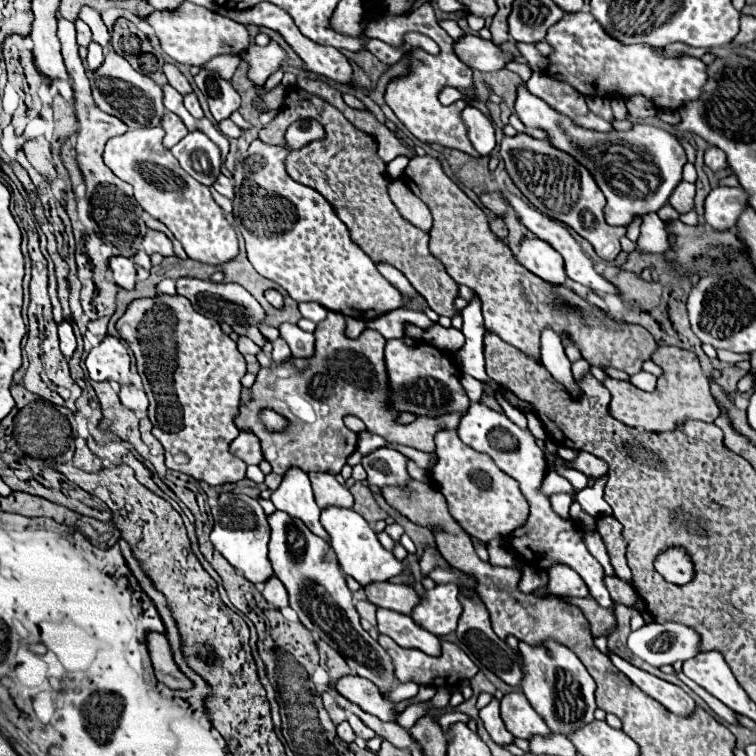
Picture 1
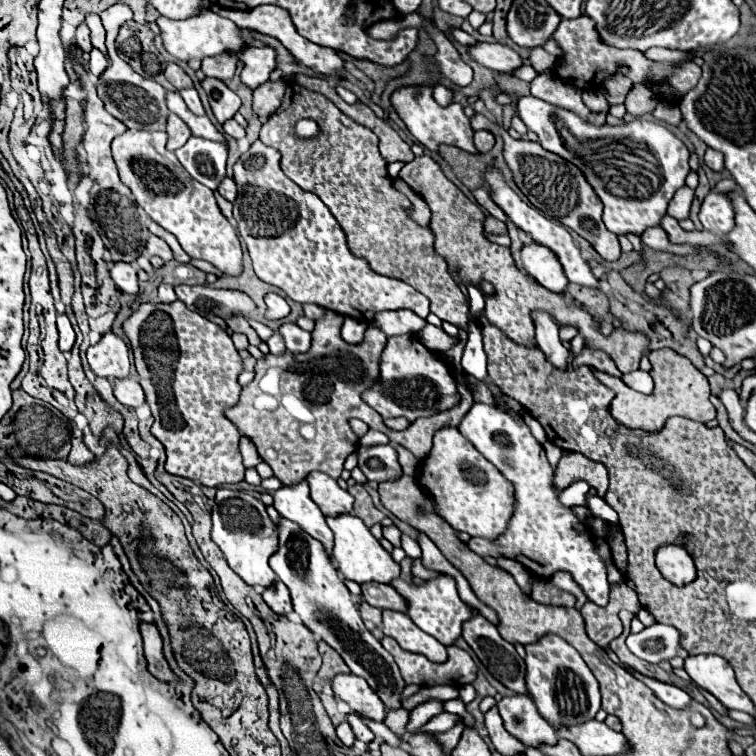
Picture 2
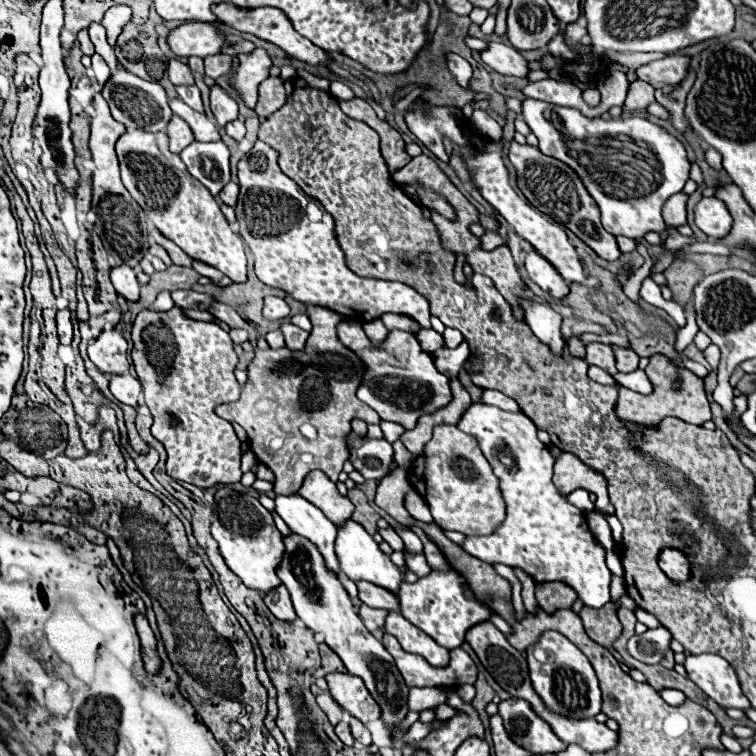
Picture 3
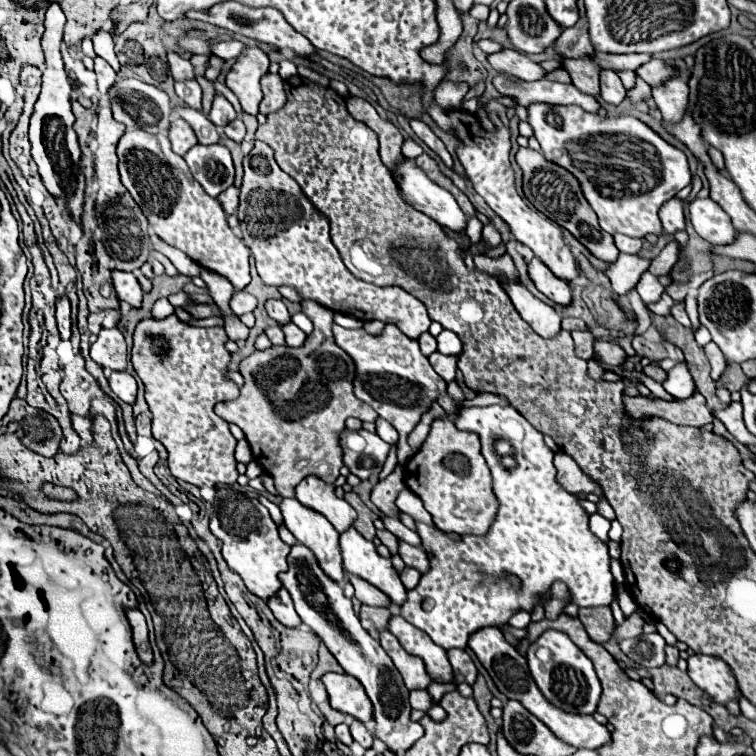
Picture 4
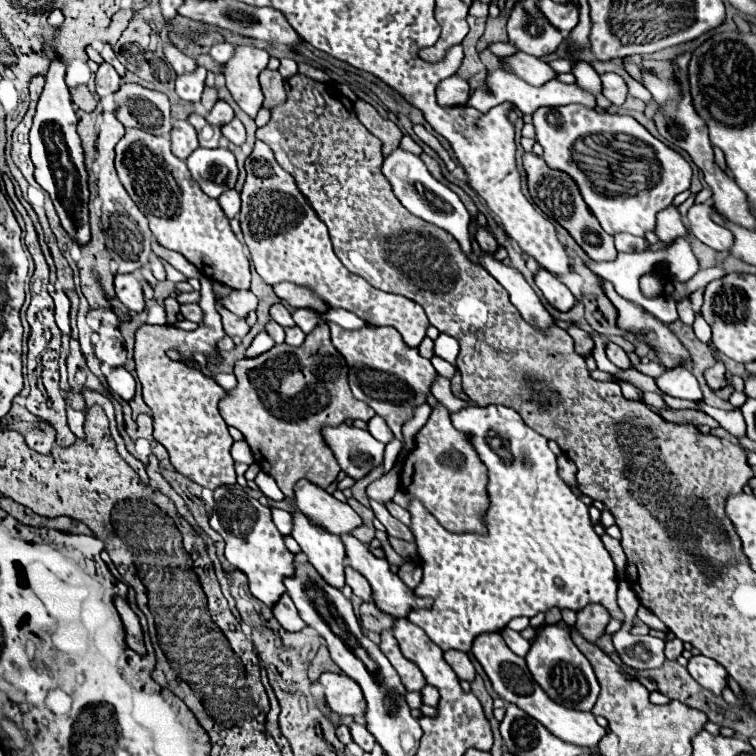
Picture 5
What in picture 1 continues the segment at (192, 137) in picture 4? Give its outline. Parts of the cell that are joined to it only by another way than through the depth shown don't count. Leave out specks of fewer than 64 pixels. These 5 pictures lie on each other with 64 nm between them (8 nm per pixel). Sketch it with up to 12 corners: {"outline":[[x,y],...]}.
{"outline":[[164,114],[164,146],[172,148],[188,134],[176,114]]}

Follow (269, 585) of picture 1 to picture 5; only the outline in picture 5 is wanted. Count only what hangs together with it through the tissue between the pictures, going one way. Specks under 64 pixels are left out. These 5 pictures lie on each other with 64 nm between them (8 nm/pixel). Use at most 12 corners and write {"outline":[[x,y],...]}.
{"outline":[[288,594],[272,608],[288,632],[300,632],[306,622]]}

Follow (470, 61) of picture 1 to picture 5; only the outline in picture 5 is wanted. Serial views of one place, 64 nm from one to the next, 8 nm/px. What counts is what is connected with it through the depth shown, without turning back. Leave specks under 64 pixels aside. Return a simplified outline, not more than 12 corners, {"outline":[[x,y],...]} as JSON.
{"outline":[[530,54],[504,62],[528,84],[542,86],[558,76],[548,62]]}

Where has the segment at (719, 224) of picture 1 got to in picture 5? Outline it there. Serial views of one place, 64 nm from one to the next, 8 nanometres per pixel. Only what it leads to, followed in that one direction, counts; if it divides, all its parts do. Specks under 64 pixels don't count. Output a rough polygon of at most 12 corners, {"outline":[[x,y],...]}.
{"outline":[[694,204],[690,230],[706,246],[728,252],[732,232],[714,224],[710,204]]}

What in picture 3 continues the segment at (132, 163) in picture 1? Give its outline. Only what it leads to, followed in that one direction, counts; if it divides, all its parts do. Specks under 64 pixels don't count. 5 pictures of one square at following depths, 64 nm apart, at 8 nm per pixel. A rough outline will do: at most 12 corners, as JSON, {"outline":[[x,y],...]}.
{"outline":[[124,132],[122,184],[190,258],[246,282],[244,240],[168,150]]}

